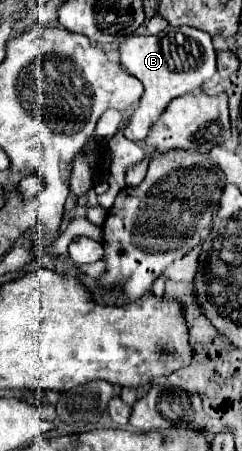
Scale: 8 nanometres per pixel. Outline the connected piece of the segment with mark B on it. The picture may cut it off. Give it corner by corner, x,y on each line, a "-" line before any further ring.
166,26
160,34
154,36
130,36
120,44
118,52
120,64
144,84
144,94
124,128
124,136
132,142
142,142
148,136
152,122
160,118
170,100
200,88
200,84
216,72
216,52
210,34
188,26

